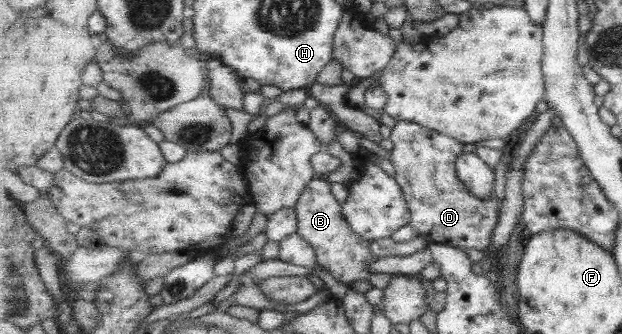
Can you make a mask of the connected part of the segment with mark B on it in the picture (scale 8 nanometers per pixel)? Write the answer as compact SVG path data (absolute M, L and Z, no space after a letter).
M316 176L309 182L295 209L299 220L297 233L314 248L320 265L324 265L330 274L338 276L336 280L348 288L352 282L368 280L368 276L372 273L369 270L371 264L380 258L370 251L371 241L362 238L351 229L343 215L342 203L336 200L332 192L331 182Z

